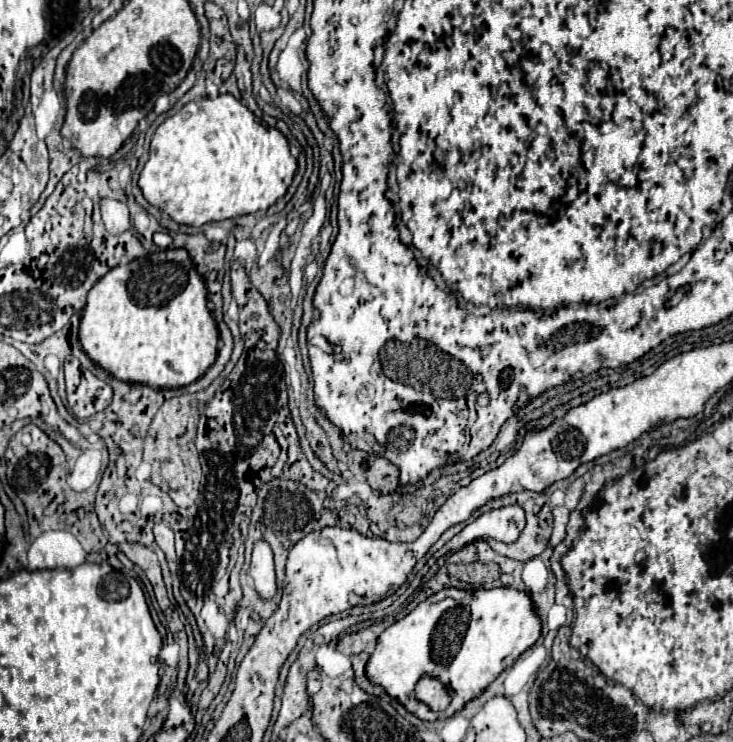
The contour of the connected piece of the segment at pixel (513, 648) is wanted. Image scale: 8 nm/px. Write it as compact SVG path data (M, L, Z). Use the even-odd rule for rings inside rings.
M510 587L498 589L442 589L422 601L404 619L392 623L378 637L378 645L368 659L366 677L396 697L410 713L420 719L436 721L454 715L470 699L478 697L506 667L510 667L542 633L542 621L530 595ZM422 675L440 679L452 703L446 711L434 713L414 697L414 685Z

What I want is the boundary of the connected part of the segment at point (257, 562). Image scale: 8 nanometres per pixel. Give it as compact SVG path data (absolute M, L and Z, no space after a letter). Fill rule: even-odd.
M264 539L254 543L250 575L254 579L256 591L264 599L272 599L276 595L276 577L274 577L274 563L272 563L272 549Z

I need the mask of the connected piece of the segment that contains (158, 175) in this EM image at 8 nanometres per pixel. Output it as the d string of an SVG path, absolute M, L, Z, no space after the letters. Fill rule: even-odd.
M218 95L214 99L204 97L202 101L186 103L156 129L150 143L150 159L140 173L138 185L146 201L166 211L176 223L200 227L212 221L266 211L284 197L296 167L298 165L290 153L290 143L278 129L268 127L232 95Z

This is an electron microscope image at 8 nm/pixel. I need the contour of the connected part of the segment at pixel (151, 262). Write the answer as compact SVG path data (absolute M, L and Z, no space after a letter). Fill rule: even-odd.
M164 249L108 271L88 293L88 303L80 319L80 343L96 365L128 383L176 389L200 379L216 361L218 327L208 309L208 289L188 251Z

